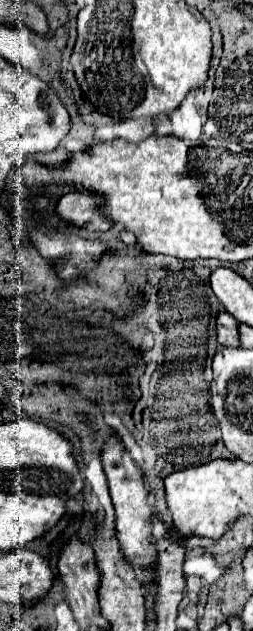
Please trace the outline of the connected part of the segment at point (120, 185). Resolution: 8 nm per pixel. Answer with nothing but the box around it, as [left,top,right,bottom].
[16,136,234,262]

